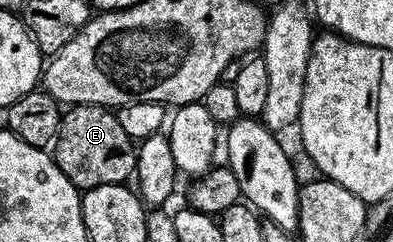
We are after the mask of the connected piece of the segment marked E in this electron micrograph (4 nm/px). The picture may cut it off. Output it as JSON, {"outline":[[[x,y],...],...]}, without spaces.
{"outline":[[[75,104],[63,111],[52,155],[65,177],[82,192],[96,186],[127,183],[138,167],[135,141],[124,134],[117,115],[99,104]]]}

